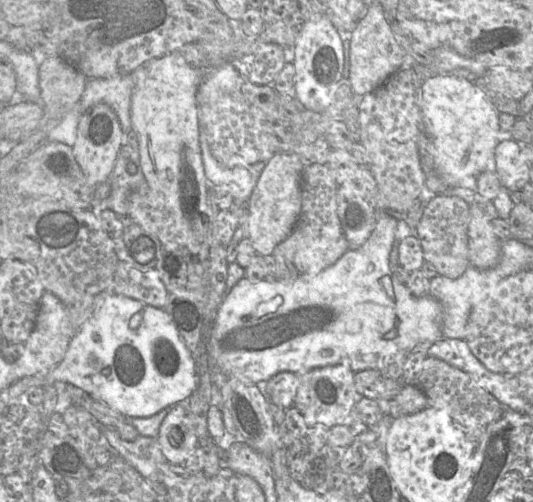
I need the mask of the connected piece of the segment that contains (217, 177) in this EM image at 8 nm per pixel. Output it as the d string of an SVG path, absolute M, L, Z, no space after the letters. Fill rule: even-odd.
M201 126L199 142L204 172L211 185L210 188L228 191L235 201L248 201L267 162L260 161L255 164L227 168L212 155L207 135Z

